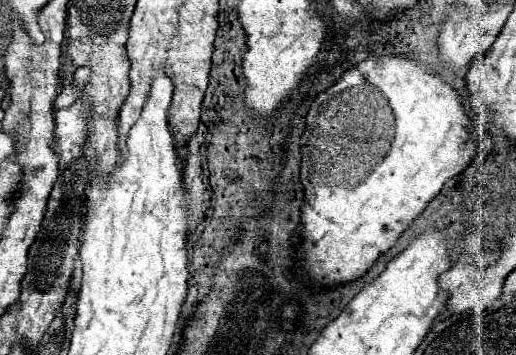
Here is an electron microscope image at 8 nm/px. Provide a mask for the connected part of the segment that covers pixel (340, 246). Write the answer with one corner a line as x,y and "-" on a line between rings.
373,54
367,60
349,68
337,80
337,84
333,84
331,88
327,88
325,92
321,92
315,98
315,102
311,104
309,114
307,114
305,132
301,136
301,152
303,152
301,184
305,188
305,204
301,208
303,244
299,246
299,250
301,250
299,258
305,258
305,266
307,266
309,274
313,274
313,280
321,282
321,284
333,284
333,282
347,282
347,280
355,280
355,278
363,276
371,268
371,264
379,258
379,254
387,252
397,242
401,232
405,228
409,228
409,224
423,212
427,202
433,200
439,194
443,184
449,178
455,178
457,174
461,174
479,150
485,150
485,152
493,150
491,136
489,134
479,136
479,134
473,132
471,118
463,110
461,94
449,82
445,82
443,76
433,72
425,62
417,60
415,56
411,58
411,54
385,54
385,56

